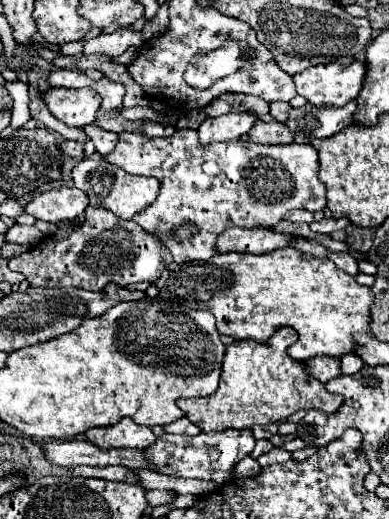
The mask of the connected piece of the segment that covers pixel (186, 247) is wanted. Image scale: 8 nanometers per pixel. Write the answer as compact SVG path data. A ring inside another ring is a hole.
M193 128L177 130L175 134L165 136L165 138L147 138L143 130L133 130L133 132L123 130L119 134L117 146L109 154L105 154L105 160L123 168L125 172L155 176L161 182L161 192L157 200L149 208L133 216L133 220L145 232L155 234L169 248L177 264L211 258L215 254L215 240L225 228L231 228L231 226L269 228L275 222L279 222L289 210L303 208L309 212L317 212L317 210L323 210L327 204L325 186L317 178L317 172L319 172L317 150L309 144L267 146L267 144L251 144L251 142L235 140L235 142L221 142L213 146L201 146L197 140L197 132ZM183 224L193 224L197 232L191 238L177 242L175 230Z

